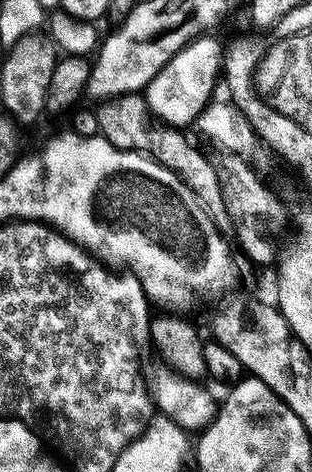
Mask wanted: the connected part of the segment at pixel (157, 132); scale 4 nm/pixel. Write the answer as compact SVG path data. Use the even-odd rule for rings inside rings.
M131 94L114 96L110 100L101 101L96 108L100 118L100 134L112 146L125 152L141 152L154 159L157 164L172 170L192 191L205 210L211 223L218 231L226 234L231 231L228 210L224 206L224 194L220 190L220 178L215 161L209 160L192 141L179 130L157 119L150 107L146 105L145 95Z

